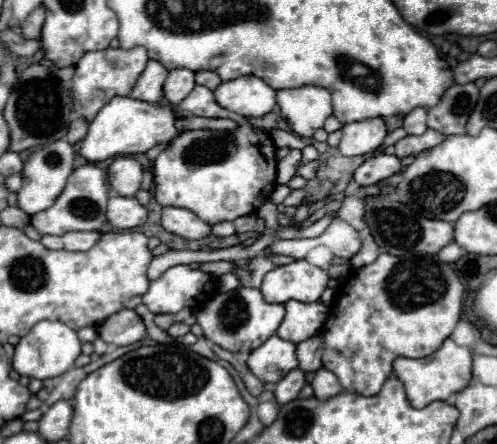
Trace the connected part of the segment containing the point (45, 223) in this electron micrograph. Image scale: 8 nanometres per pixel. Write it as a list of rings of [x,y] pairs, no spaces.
[[[83,164],[67,180],[65,190],[55,200],[55,204],[39,214],[31,216],[31,224],[39,234],[55,234],[61,236],[65,232],[105,232],[107,230],[107,174],[95,164]]]

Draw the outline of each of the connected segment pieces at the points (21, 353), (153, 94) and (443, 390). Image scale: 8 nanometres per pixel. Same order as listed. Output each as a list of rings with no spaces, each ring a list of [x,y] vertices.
[[[43,320],[43,322],[37,322],[29,330],[29,334],[25,334],[19,340],[19,344],[15,346],[13,368],[21,376],[29,376],[29,378],[37,378],[37,380],[55,378],[55,376],[61,376],[67,370],[71,370],[79,354],[81,354],[81,342],[79,342],[75,330],[71,330],[69,326],[65,326],[61,322]]]
[[[151,60],[147,64],[147,68],[143,70],[143,74],[139,76],[139,80],[131,92],[131,98],[143,100],[149,104],[157,104],[163,98],[165,76],[167,76],[167,70],[159,62]]]
[[[447,338],[443,346],[427,358],[419,358],[419,360],[395,358],[393,362],[393,374],[403,382],[407,400],[413,408],[425,408],[435,400],[447,400],[451,394],[467,388],[471,382],[471,368],[473,368],[471,350],[457,346],[451,338]]]

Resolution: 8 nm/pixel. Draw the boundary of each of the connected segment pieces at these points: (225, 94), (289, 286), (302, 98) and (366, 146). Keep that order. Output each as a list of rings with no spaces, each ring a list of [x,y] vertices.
[[[239,76],[215,90],[215,100],[241,116],[265,116],[275,106],[275,90],[257,76]]]
[[[299,260],[281,268],[271,270],[261,284],[261,292],[265,300],[285,304],[289,300],[299,302],[319,302],[323,290],[327,288],[327,272],[309,264],[307,260]]]
[[[321,86],[277,90],[277,104],[281,116],[301,138],[311,138],[315,130],[323,128],[325,118],[331,116],[331,94]]]
[[[369,118],[363,122],[345,124],[341,128],[341,132],[343,132],[343,136],[341,136],[339,152],[343,156],[371,154],[383,144],[383,140],[387,136],[387,128],[381,118]]]

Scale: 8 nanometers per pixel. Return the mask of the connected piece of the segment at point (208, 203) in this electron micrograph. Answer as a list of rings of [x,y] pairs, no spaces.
[[[241,124],[233,132],[189,130],[177,134],[153,162],[155,200],[195,212],[203,222],[217,224],[257,212],[271,196],[277,178],[275,144],[269,132]]]

